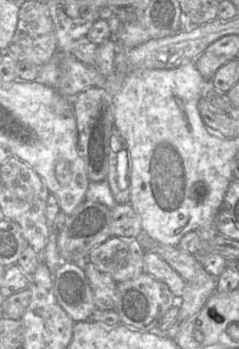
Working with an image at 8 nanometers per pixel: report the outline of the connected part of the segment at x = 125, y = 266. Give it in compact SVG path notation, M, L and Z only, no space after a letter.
M111 236L90 251L88 260L120 283L144 272L144 253L138 239Z

